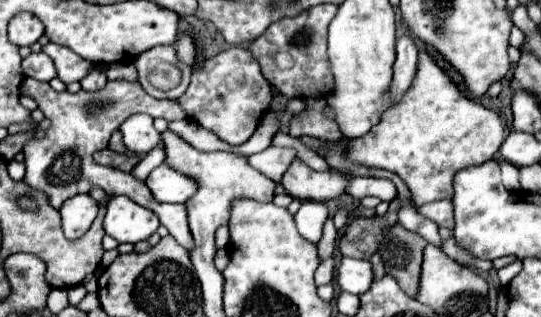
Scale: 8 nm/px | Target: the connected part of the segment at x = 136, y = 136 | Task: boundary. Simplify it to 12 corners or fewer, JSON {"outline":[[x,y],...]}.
{"outline":[[146,114],[120,126],[124,144],[146,154],[160,144],[160,132]]}

